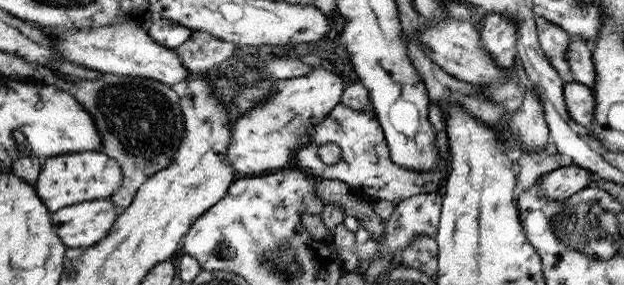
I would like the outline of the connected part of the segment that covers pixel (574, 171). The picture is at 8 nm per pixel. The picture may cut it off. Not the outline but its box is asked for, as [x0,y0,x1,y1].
[538,165,591,202]

